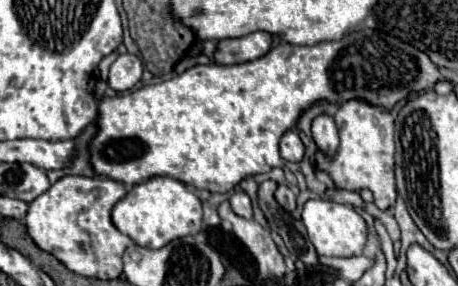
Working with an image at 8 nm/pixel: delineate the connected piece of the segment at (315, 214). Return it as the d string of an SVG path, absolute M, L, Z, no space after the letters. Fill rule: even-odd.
M309 200L303 206L301 218L303 218L303 224L307 226L309 240L313 242L319 256L351 257L363 254L369 230L367 230L367 222L353 206L333 204L329 200ZM311 224L323 224L323 226L311 226Z

